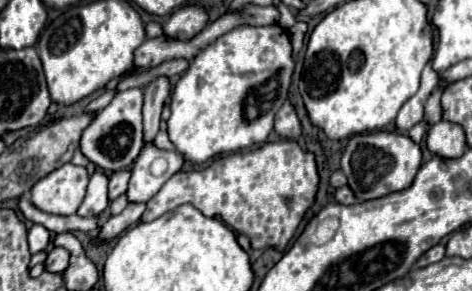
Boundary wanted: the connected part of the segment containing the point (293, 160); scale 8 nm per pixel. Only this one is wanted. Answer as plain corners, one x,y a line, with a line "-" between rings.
295,141
263,143
259,149
239,151
215,159
207,167
175,173
157,195
147,201
143,221
153,221
163,213
191,203
207,217
221,217
233,231
249,237
253,249
273,247
285,251
307,209
315,203
319,187
315,155
303,151

